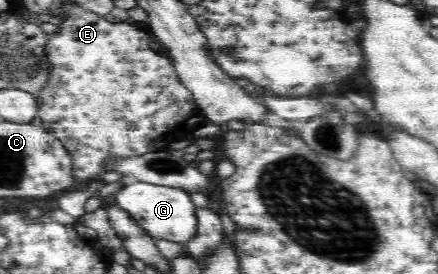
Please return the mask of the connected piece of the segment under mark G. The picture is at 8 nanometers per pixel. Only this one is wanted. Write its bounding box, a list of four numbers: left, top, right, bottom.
[116,182,197,244]

